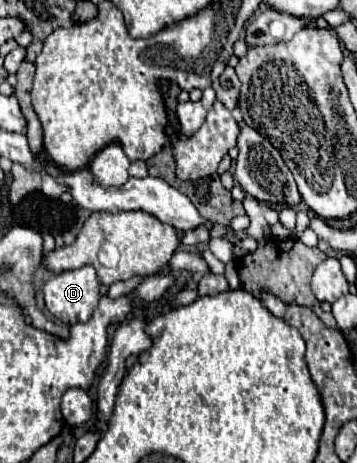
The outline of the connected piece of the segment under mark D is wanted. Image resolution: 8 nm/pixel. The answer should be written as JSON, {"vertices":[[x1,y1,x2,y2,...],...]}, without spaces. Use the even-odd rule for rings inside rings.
{"vertices":[[85,265,81,269,55,275,45,283,43,299,49,313,67,325,89,321,99,301,99,281,95,269]]}

